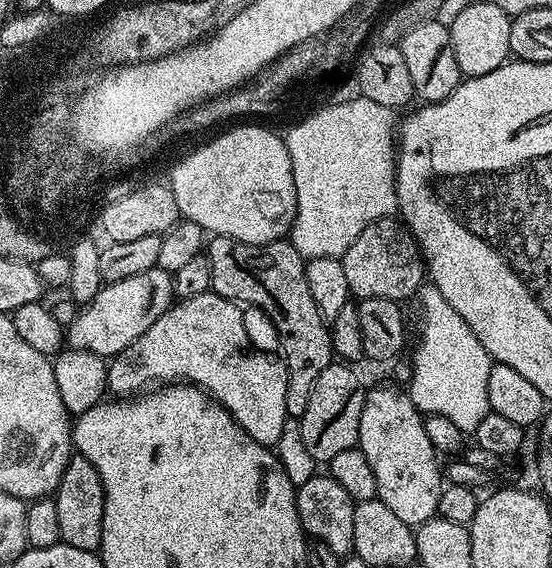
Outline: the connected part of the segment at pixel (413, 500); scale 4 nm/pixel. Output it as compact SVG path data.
M383 384L363 397L357 447L369 458L369 466L373 466L378 500L385 502L401 522L412 526L424 524L437 515L445 487L445 472L441 464L439 468L440 457L433 442L429 442L429 434L425 434L424 419L404 389L402 392Z

